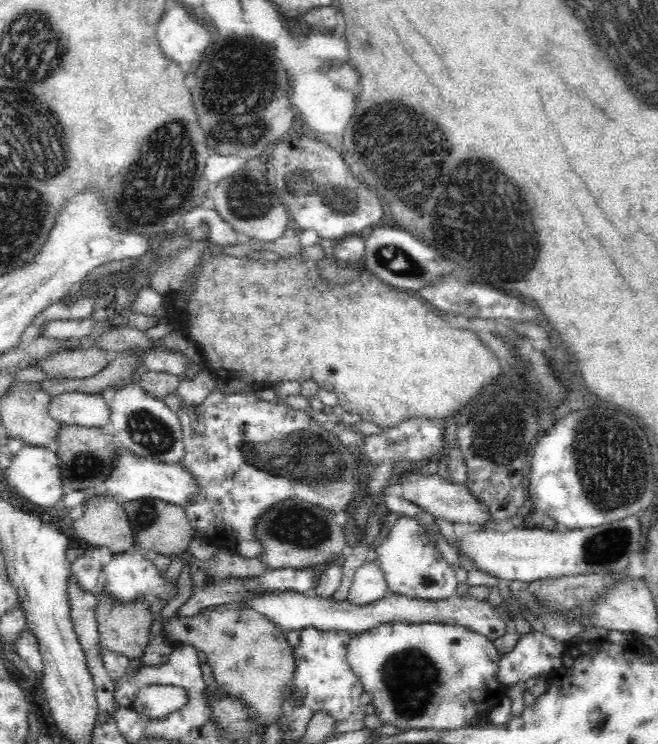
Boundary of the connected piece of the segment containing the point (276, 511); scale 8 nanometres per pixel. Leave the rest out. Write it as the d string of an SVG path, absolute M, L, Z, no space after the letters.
M292 498L274 505L268 513L260 516L256 522L256 535L265 544L265 553L257 560L269 571L325 567L340 562L349 550L344 530L334 521L334 514Z

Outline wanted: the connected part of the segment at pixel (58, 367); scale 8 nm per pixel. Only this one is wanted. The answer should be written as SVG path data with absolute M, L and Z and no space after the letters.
M96 346L60 349L47 357L37 366L51 378L90 378L109 365L106 350Z

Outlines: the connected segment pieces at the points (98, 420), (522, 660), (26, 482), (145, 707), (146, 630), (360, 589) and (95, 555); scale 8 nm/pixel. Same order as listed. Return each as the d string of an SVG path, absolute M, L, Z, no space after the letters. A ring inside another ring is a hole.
M65 392L53 396L50 413L68 426L102 428L109 422L108 393Z
M532 631L523 634L518 640L514 649L501 656L498 662L497 682L501 685L510 687L516 683L526 683L534 679L537 675L546 676L558 667L562 666L563 652L569 644L562 644L553 639L546 631Z
M24 444L16 454L12 454L10 466L4 471L9 487L36 506L54 506L63 496L63 484L60 478L60 463L57 454L46 447Z
M151 685L142 688L130 708L150 718L160 718L172 714L186 706L186 690L171 685Z
M104 594L98 600L96 600L95 606L95 619L98 622L98 636L102 648L116 652L116 654L123 654L129 659L142 656L145 653L145 648L151 642L153 633L158 628L158 623L150 611L150 601L137 597L126 599L126 602L124 599L116 599L116 597L114 600L110 600Z
M376 560L367 561L355 573L352 587L346 600L357 606L370 604L388 595L388 584Z
M86 550L72 563L68 564L68 569L76 576L79 586L85 592L93 592L98 584L98 577L102 575L103 561L101 550Z

